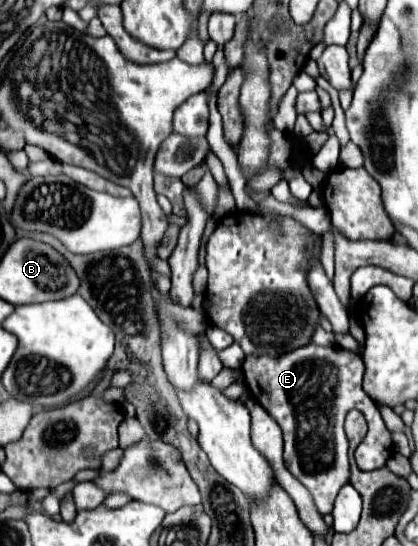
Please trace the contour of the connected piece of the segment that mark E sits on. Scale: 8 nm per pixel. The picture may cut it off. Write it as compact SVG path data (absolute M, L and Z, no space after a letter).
M310 343L280 357L246 357L242 365L250 395L274 417L284 435L284 465L312 493L322 515L330 513L334 499L350 481L348 439L344 435L344 417L352 409L366 409L368 433L358 447L358 465L364 471L384 467L392 455L392 435L386 429L378 405L364 393L362 357L338 345L320 347Z

